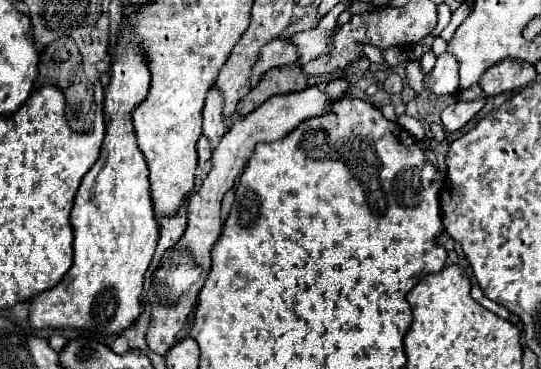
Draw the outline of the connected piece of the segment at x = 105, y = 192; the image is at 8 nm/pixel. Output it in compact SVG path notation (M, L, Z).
M121 24L119 42L115 48L115 58L111 66L111 80L105 86L105 140L101 146L101 156L93 164L93 168L83 176L81 186L75 196L75 204L71 210L71 226L75 232L75 256L73 266L65 274L65 278L51 290L45 290L29 300L29 324L33 330L43 328L75 328L75 330L99 330L101 336L121 334L143 312L141 292L143 292L143 276L151 264L153 252L159 240L159 224L153 216L153 204L149 194L149 170L141 150L137 148L131 112L133 108L147 96L149 90L149 70L147 60L139 48L137 36Z

